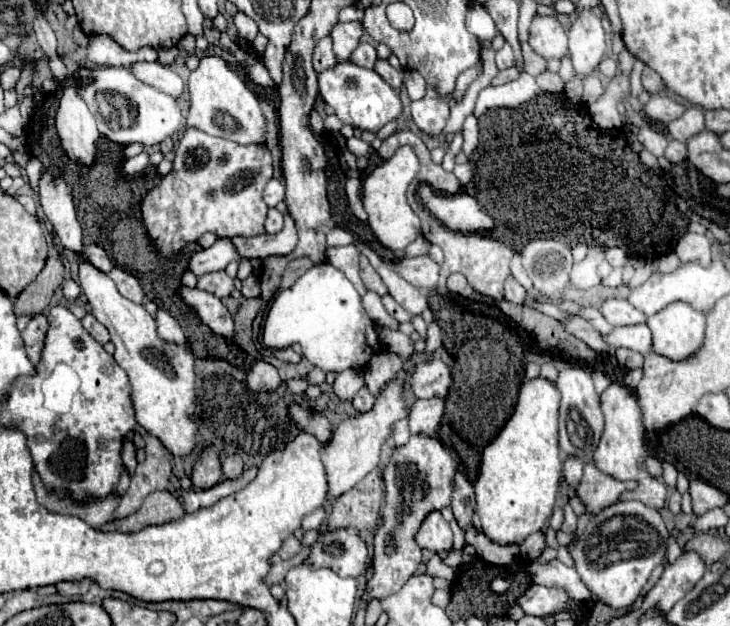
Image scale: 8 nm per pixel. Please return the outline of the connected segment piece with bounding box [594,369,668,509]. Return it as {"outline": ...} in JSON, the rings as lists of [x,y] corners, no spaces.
{"outline":[[[640,369],[628,371],[620,381],[610,383],[604,393],[600,395],[600,405],[602,405],[602,413],[604,413],[604,433],[602,439],[594,451],[594,463],[600,471],[620,479],[620,481],[628,481],[634,479],[638,481],[638,489],[634,491],[626,491],[622,495],[622,499],[636,499],[642,501],[654,509],[660,509],[666,505],[666,497],[668,497],[668,489],[660,479],[654,479],[648,471],[646,471],[646,447],[644,447],[644,427],[641,421],[641,411],[637,403],[634,393],[638,381],[642,377]]]}

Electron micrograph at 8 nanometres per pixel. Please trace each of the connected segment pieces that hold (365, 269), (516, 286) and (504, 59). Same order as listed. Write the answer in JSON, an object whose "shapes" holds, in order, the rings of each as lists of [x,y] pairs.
{"shapes":[[[[364,255],[360,257],[360,277],[362,277],[364,285],[366,285],[368,289],[376,291],[378,295],[386,295],[386,293],[388,293],[386,285],[382,283],[382,279],[378,277],[378,273],[372,269],[372,265],[368,263],[368,259],[366,259]]],[[[510,275],[510,277],[506,279],[506,283],[504,283],[504,299],[520,305],[520,303],[524,303],[524,297],[526,297],[524,287]]],[[[508,43],[500,51],[496,51],[496,65],[498,65],[498,69],[506,69],[506,67],[514,65],[514,53]]]]}

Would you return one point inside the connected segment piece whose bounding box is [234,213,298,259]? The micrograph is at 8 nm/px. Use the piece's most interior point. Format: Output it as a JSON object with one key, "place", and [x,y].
{"place":[284,241]}

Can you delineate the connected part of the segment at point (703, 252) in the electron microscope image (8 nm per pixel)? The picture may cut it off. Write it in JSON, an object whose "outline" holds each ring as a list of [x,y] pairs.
{"outline":[[[684,233],[678,243],[674,253],[680,257],[680,261],[694,261],[700,265],[710,265],[712,261],[712,243],[706,235],[698,233]]]}

